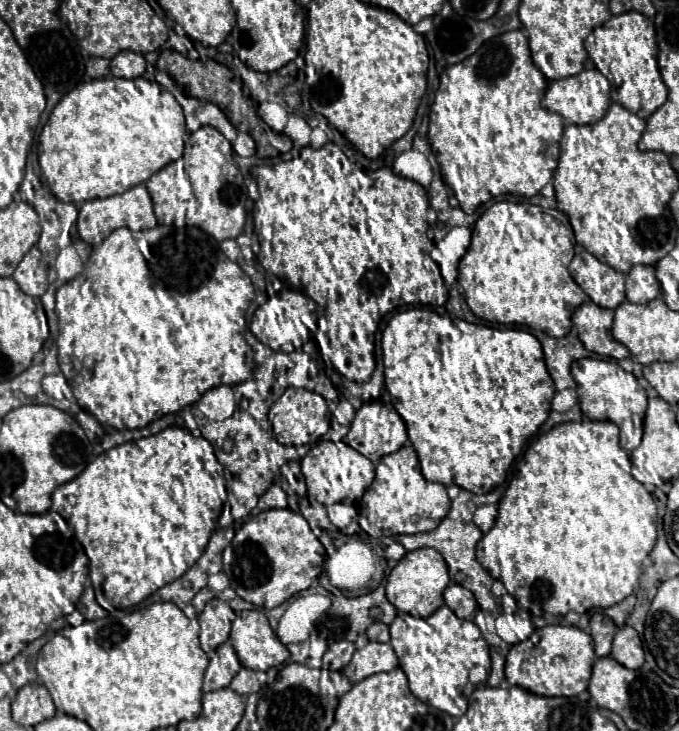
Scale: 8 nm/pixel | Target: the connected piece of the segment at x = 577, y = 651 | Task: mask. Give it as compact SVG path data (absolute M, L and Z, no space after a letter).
M545 626L525 642L511 646L505 676L511 686L521 686L539 696L577 696L587 690L595 662L593 638L575 626Z

